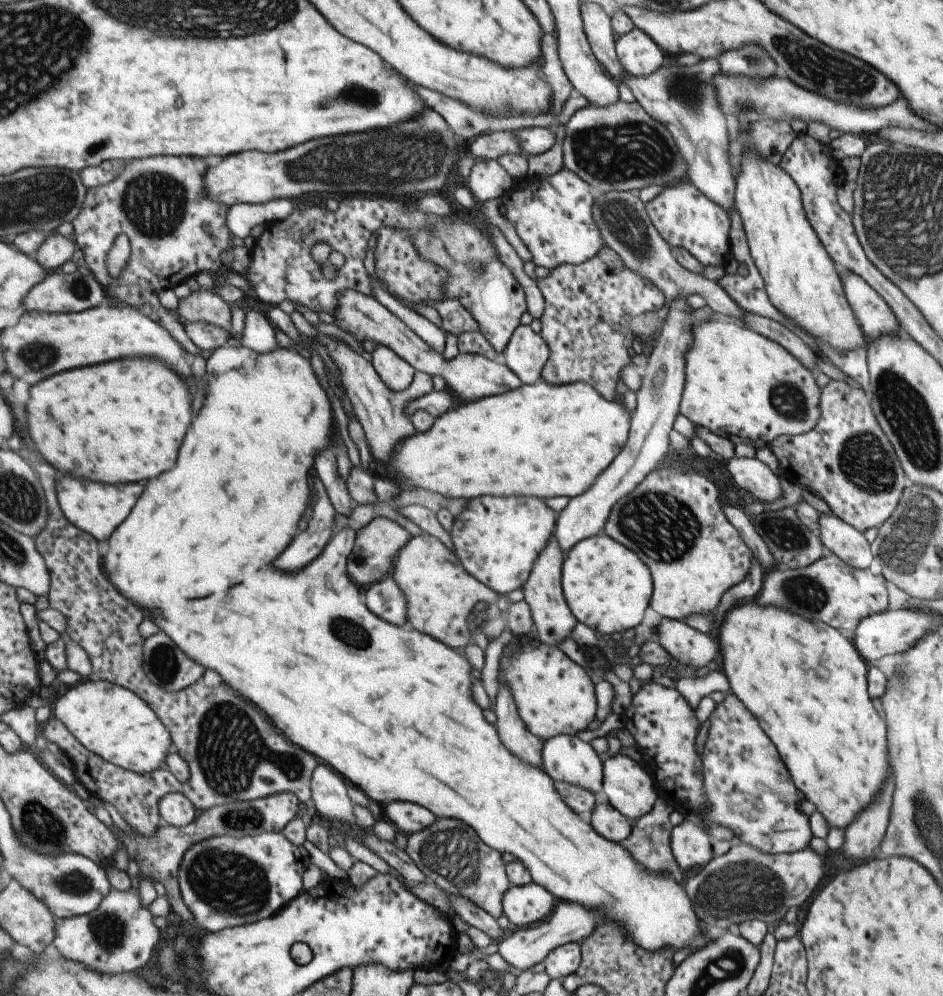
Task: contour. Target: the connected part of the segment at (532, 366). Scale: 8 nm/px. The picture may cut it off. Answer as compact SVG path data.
M517 325L502 350L503 364L523 385L539 380L541 369L550 356L546 342L529 325Z

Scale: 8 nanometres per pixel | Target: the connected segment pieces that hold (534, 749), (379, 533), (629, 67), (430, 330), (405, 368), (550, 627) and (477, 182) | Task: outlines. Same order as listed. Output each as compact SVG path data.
M506 687L497 689L494 705L495 730L501 744L507 746L509 752L519 756L521 762L539 768L542 764L540 754L543 742L525 728Z
M385 517L374 518L362 525L355 533L355 540L346 562L348 577L362 590L376 583L389 572L393 558L410 538L411 536L403 527Z
M637 27L615 36L615 39L613 52L625 72L636 77L646 77L665 64L666 56L659 45Z
M368 277L368 282L371 288L371 295L375 297L383 307L387 308L387 311L399 318L411 331L419 336L429 348L432 348L438 353L443 352L445 336L440 328L437 328L437 326L433 325L429 320L421 317L406 306L403 306L400 302L397 302L397 300L386 290L383 290L380 284L372 277Z
M375 345L370 355L375 372L392 391L402 391L410 385L416 370L407 361L383 345Z
M554 530L552 531L552 536L548 538L545 546L539 551L537 558L533 561L527 580L521 588L524 596L523 600L530 608L537 638L540 643L546 645L557 645L563 638L570 638L569 633L577 621L571 614L561 590L560 576L562 573L562 558L564 556L553 534Z
M477 159L470 168L467 188L480 204L507 194L511 190L511 176L496 159Z

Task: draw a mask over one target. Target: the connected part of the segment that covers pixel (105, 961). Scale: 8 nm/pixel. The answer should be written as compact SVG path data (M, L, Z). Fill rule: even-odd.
M110 887L109 892L90 913L62 918L54 926L52 944L61 957L85 964L95 972L119 974L131 972L149 962L162 942L163 933L153 924L153 915L139 903L133 887L120 891Z

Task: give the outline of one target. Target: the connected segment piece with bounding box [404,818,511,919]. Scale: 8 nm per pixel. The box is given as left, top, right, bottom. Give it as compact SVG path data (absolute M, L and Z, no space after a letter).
M439 818L425 830L406 835L404 851L415 866L440 890L471 899L494 919L502 914L501 895L510 887L501 854L487 848L461 820Z

